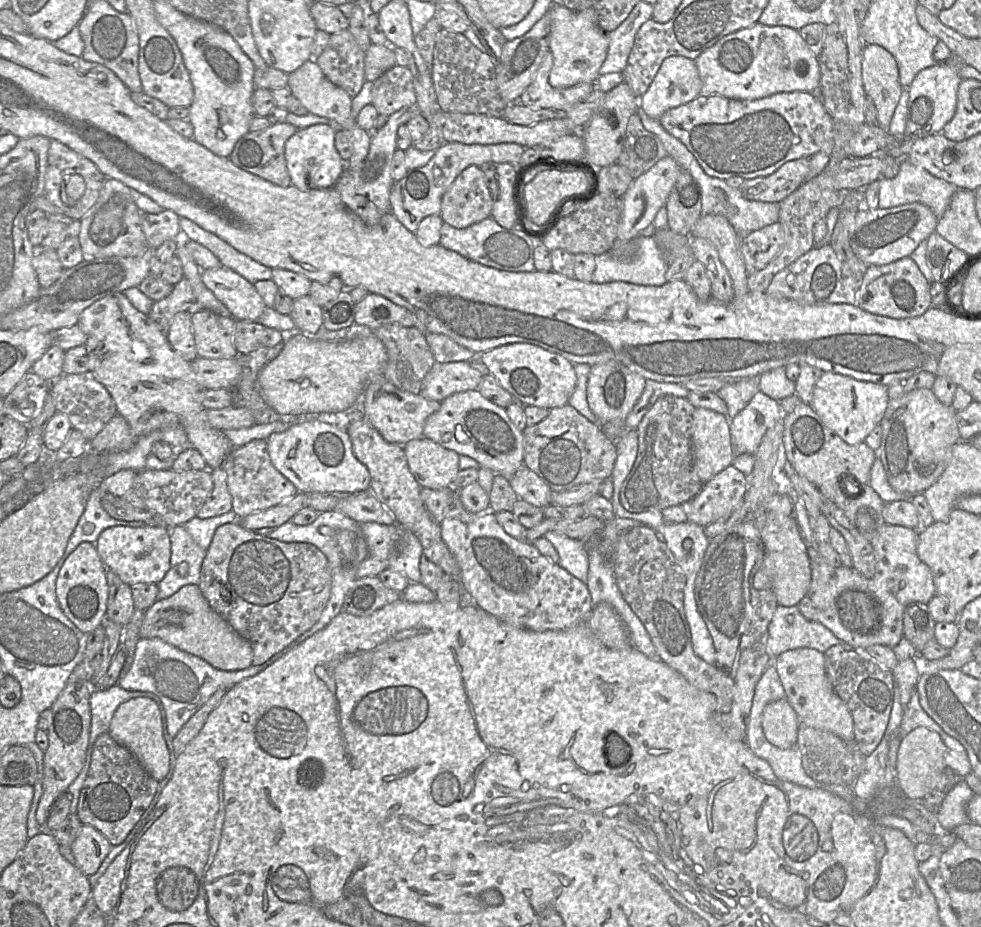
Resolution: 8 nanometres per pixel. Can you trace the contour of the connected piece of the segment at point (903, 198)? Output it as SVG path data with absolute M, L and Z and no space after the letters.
M907 158L898 160L898 174L892 179L880 179L878 208L888 209L917 202L926 205L938 219L941 218L957 188Z

